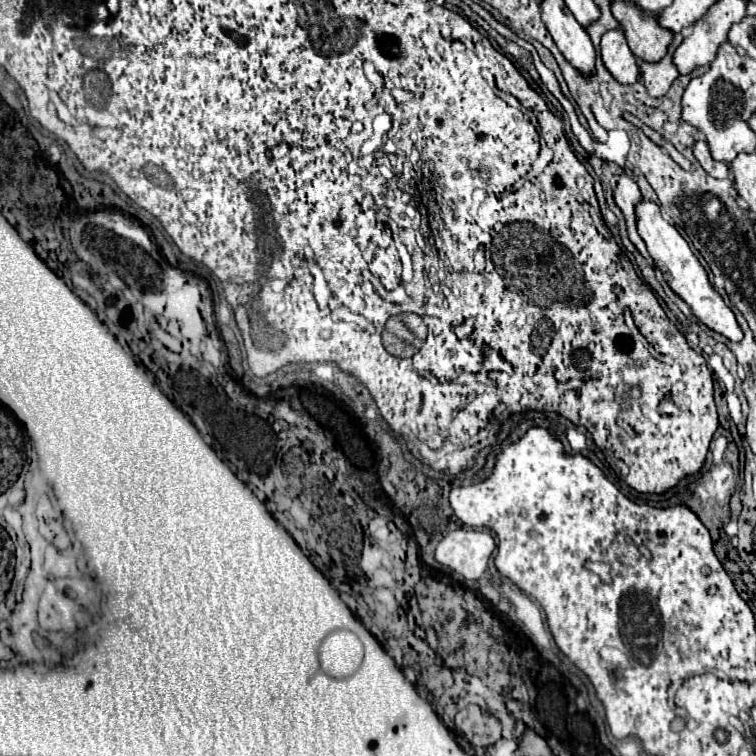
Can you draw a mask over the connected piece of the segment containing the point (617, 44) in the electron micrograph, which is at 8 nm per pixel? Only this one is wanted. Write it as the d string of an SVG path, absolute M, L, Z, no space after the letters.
M621 29L607 31L601 37L601 59L607 71L623 85L633 85L639 79L639 65L631 53Z

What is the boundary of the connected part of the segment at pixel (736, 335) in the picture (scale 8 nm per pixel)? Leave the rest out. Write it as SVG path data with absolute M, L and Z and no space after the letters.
M641 199L635 205L635 221L637 221L637 231L641 235L641 239L645 241L649 255L653 257L655 265L661 269L663 279L669 283L669 287L691 307L693 315L697 319L701 319L709 329L721 333L723 337L727 337L729 341L737 343L743 339L743 331L733 315L733 311L729 309L729 305L723 301L723 297L713 289L713 285L707 279L705 269L701 267L699 259L693 255L689 243L679 235L679 231L663 219L661 207L653 201Z

